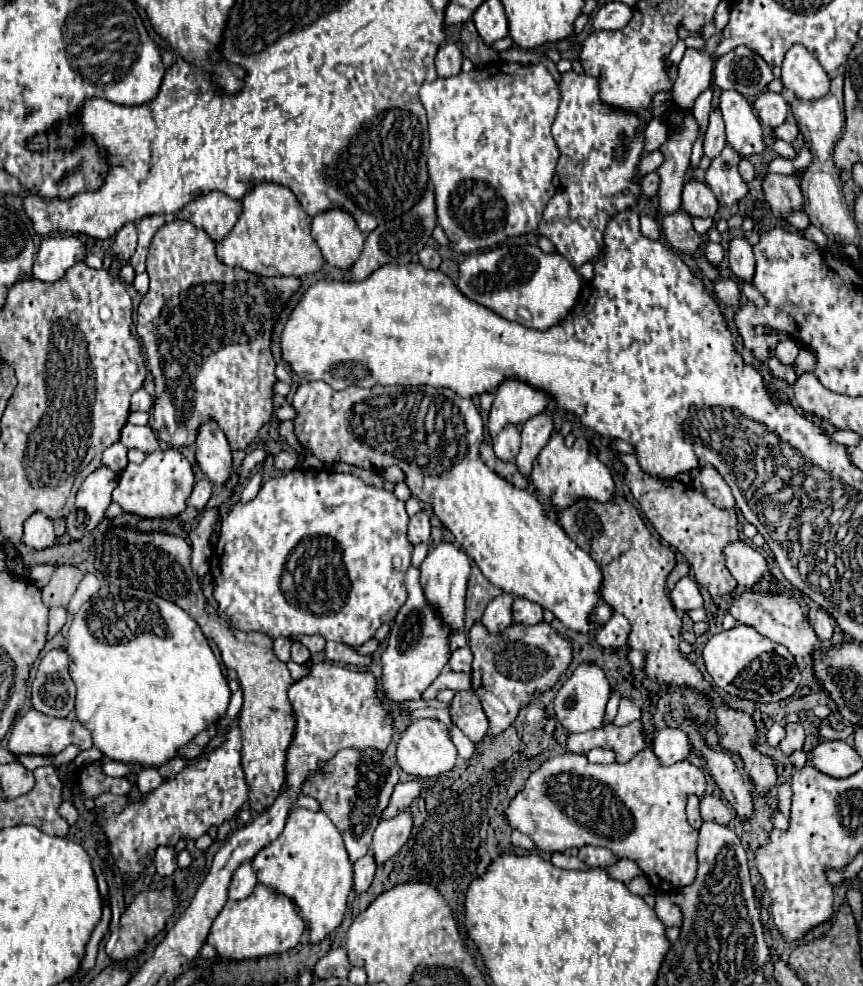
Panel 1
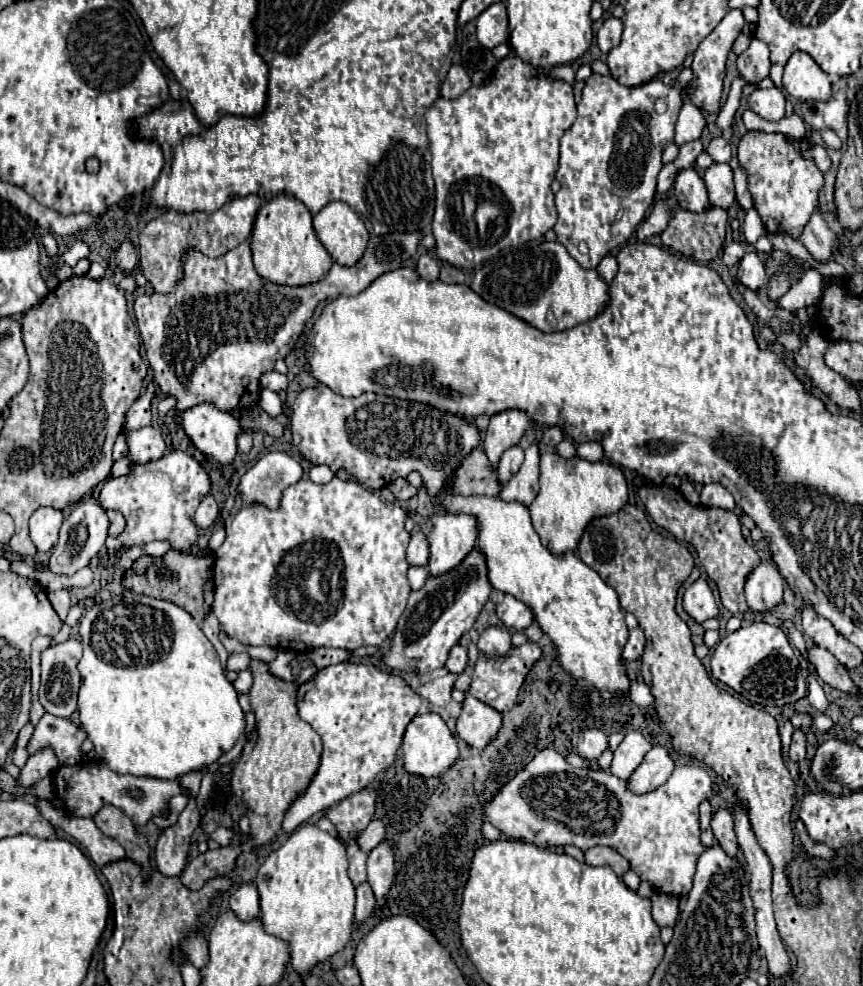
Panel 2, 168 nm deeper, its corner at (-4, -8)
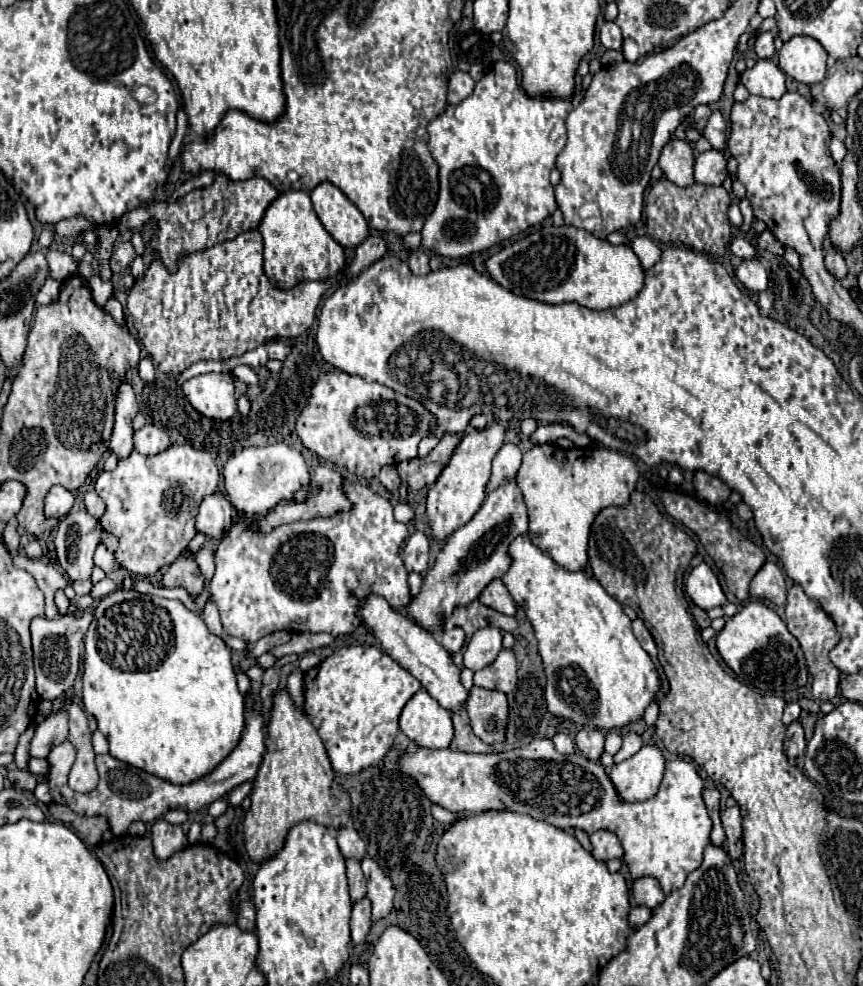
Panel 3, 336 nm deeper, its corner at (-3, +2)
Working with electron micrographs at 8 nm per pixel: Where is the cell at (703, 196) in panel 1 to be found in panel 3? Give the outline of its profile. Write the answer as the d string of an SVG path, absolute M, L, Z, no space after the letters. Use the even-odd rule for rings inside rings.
M672 138L668 146L664 146L658 164L664 176L682 188L692 186L696 182L694 180L694 152L686 140Z

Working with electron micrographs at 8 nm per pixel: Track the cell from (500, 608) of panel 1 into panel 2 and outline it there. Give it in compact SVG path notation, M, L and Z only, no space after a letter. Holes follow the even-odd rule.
M491 626L481 634L477 648L485 656L505 656L511 648L511 634L499 626Z

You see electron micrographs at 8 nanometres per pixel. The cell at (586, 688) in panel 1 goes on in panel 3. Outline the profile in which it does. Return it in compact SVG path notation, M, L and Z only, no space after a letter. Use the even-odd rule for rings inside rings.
M584 728L576 734L576 748L588 760L598 760L604 752L604 732L598 728Z

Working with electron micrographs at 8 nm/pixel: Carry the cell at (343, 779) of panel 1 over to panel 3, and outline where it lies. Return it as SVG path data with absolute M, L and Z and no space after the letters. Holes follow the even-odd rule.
M346 858L346 868L348 868L350 896L352 896L352 902L356 902L356 898L366 896L366 878L364 878L364 872L356 858Z

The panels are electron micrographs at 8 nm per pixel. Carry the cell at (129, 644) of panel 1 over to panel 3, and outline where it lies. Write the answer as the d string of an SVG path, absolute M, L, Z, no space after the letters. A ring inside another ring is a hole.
M116 590L108 596L104 596L96 608L94 608L94 620L88 628L88 634L84 638L84 660L82 660L82 702L88 714L92 714L98 722L98 730L108 738L110 744L110 756L116 760L122 760L130 766L136 766L140 770L146 770L158 778L164 778L172 784L188 784L194 782L196 778L202 778L210 770L214 770L238 744L240 734L244 730L244 696L236 688L236 674L232 668L230 652L226 644L214 636L206 622L192 614L190 610L184 608L180 600L168 600L160 596L150 596L150 594L140 594L138 590Z

